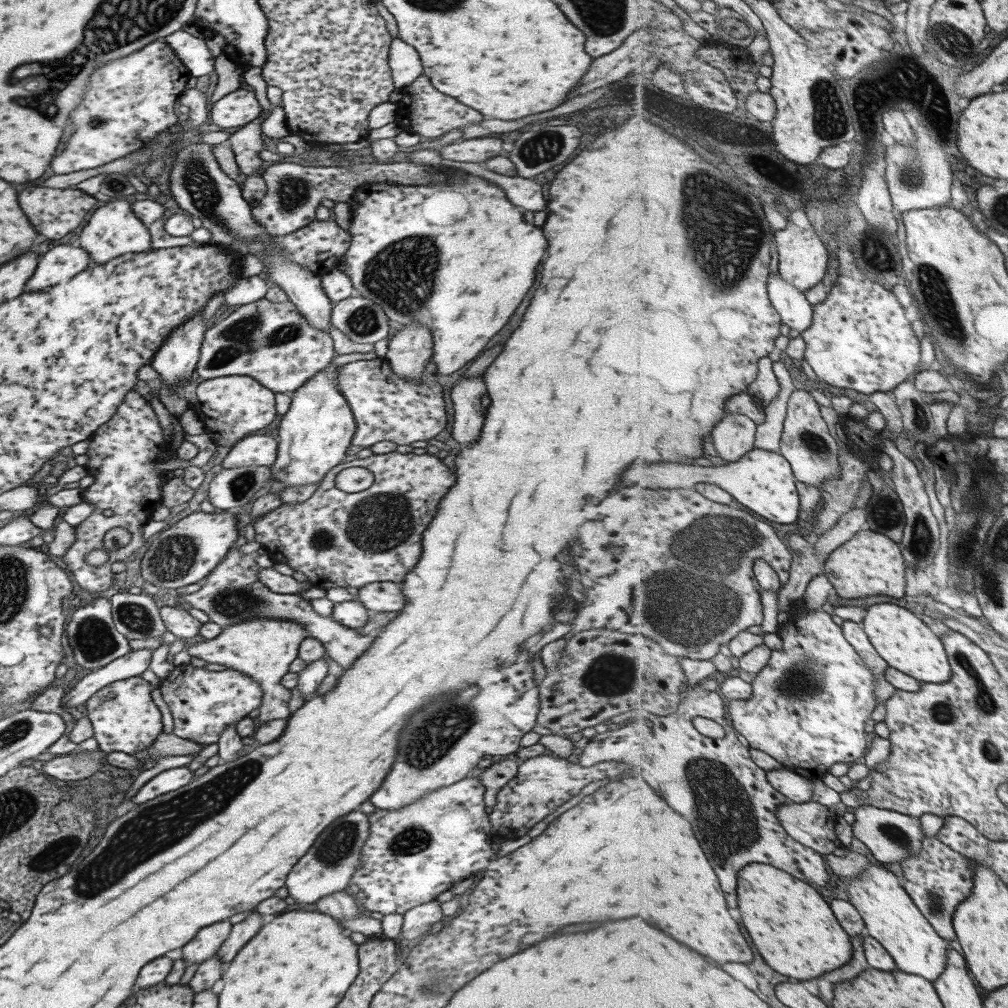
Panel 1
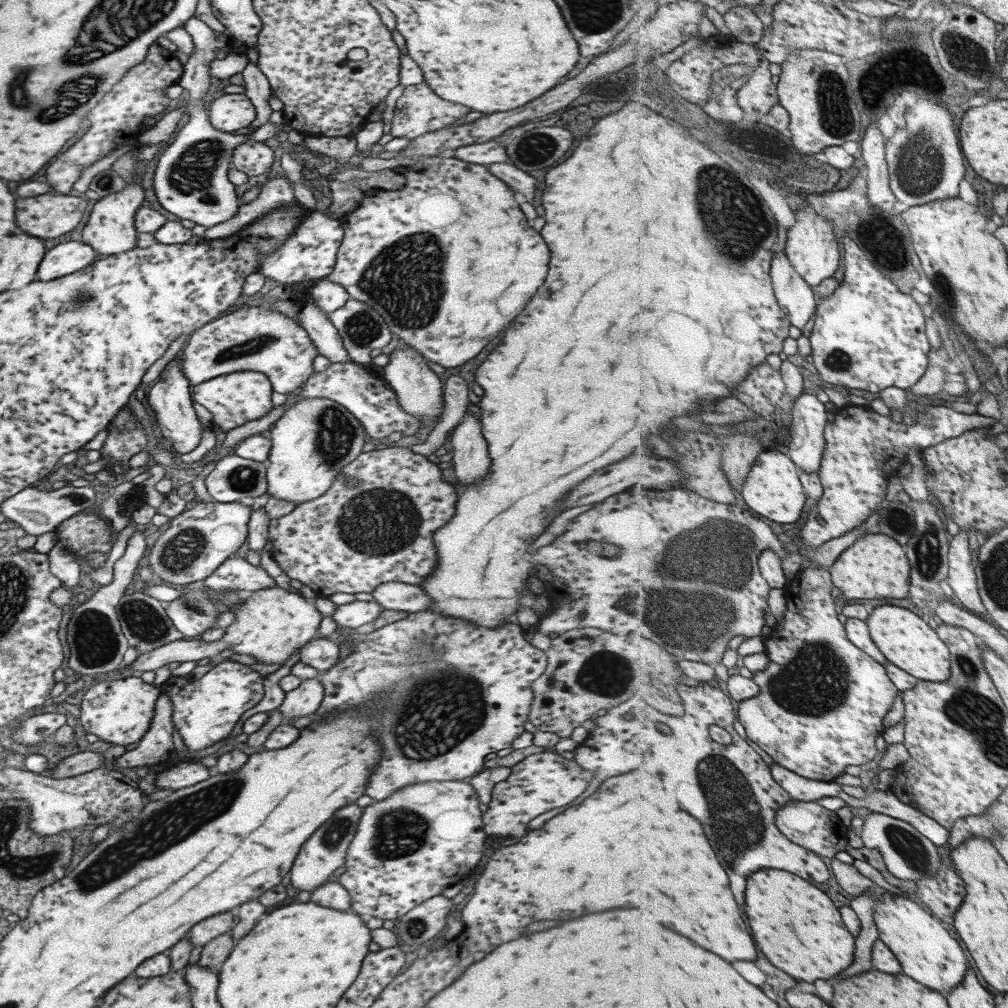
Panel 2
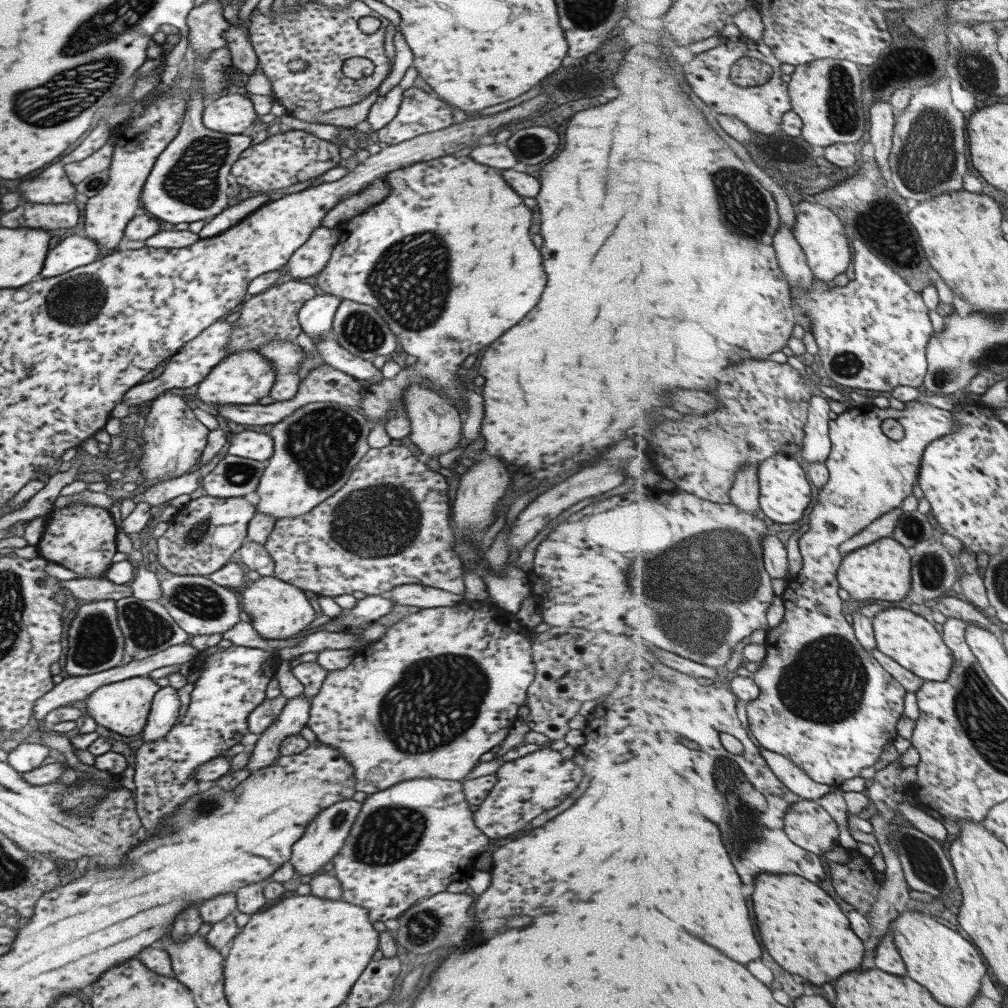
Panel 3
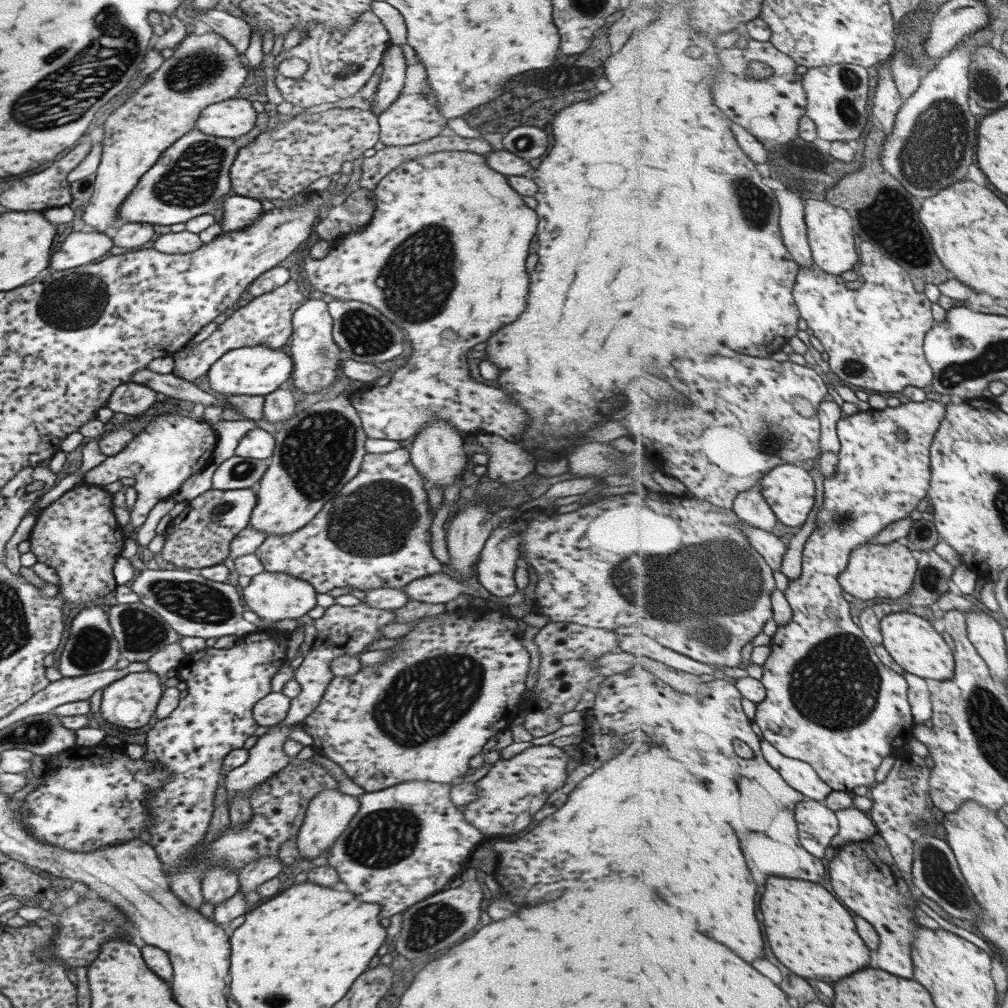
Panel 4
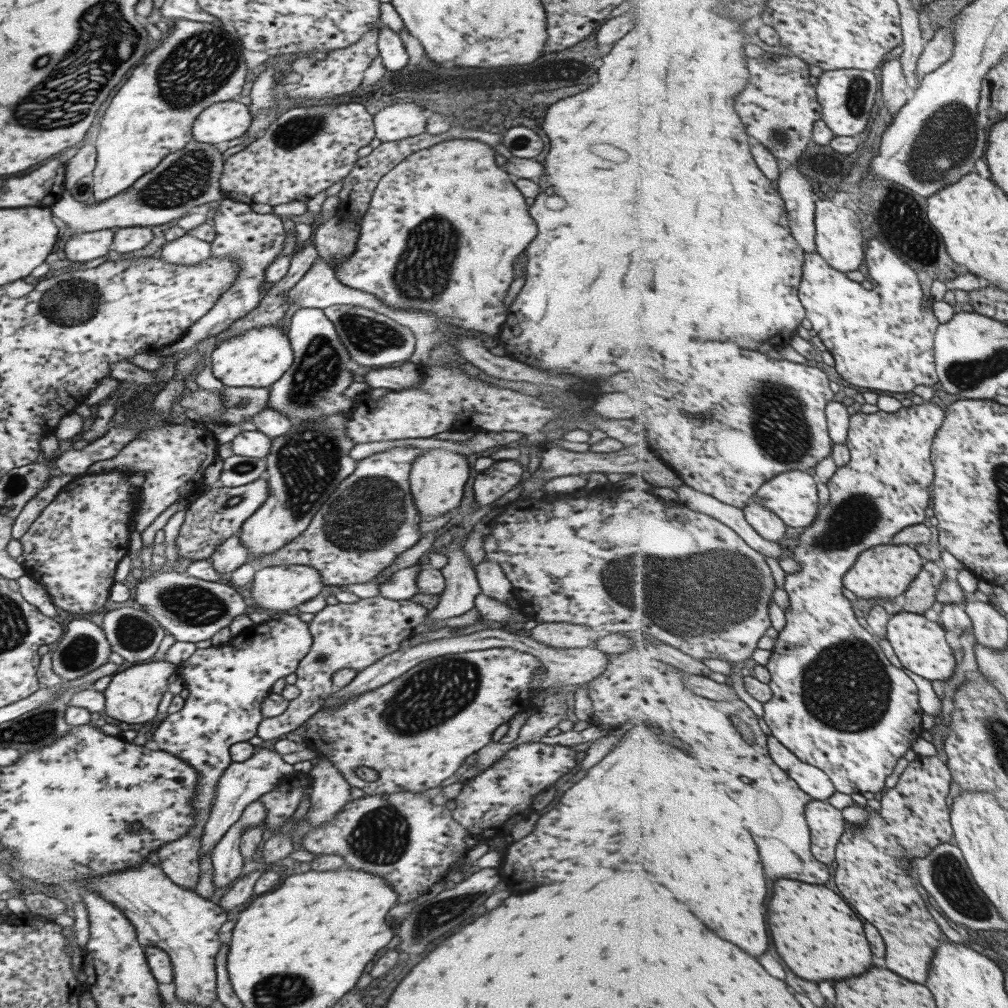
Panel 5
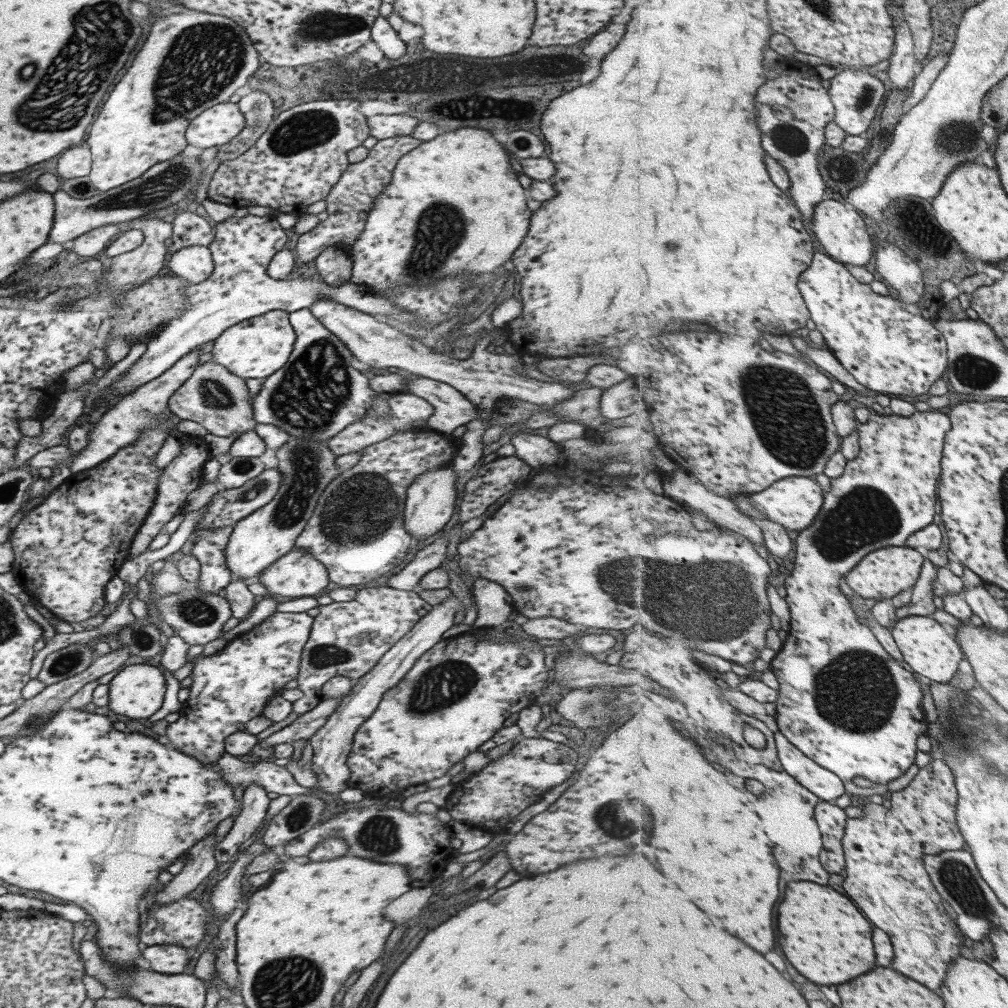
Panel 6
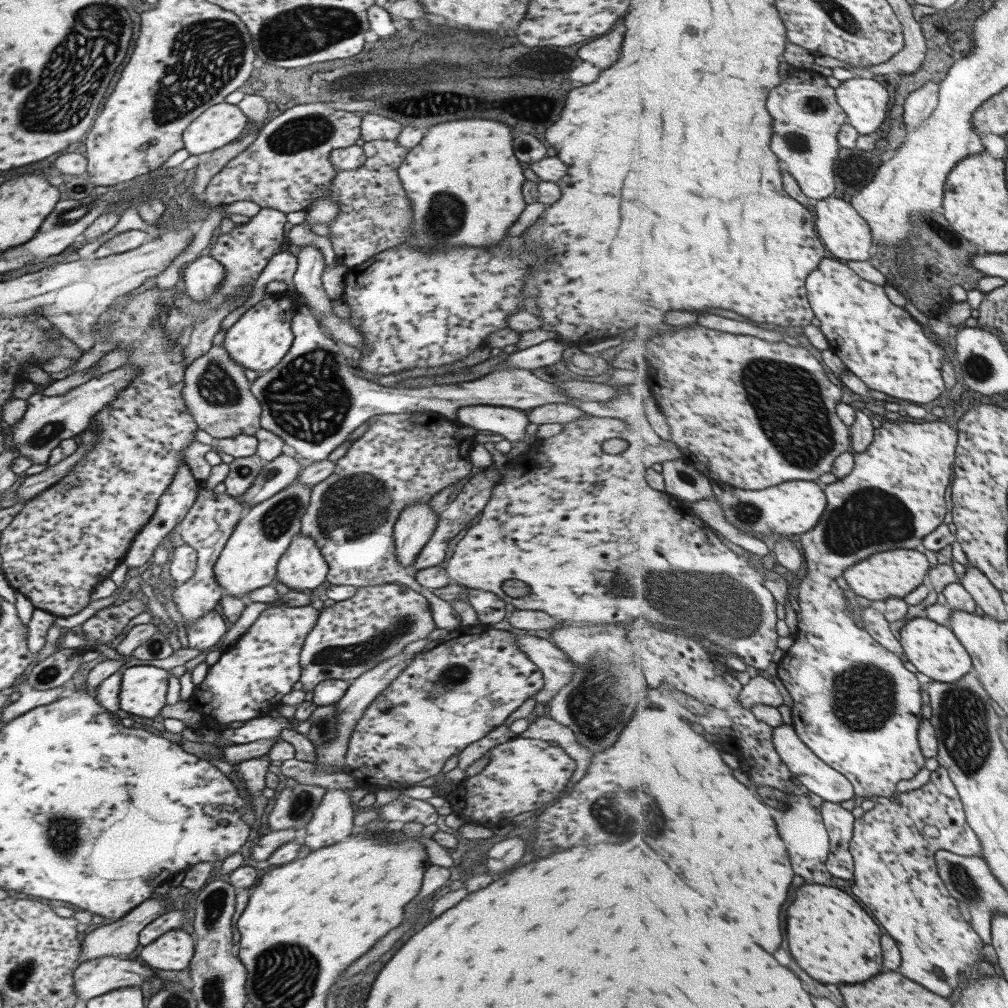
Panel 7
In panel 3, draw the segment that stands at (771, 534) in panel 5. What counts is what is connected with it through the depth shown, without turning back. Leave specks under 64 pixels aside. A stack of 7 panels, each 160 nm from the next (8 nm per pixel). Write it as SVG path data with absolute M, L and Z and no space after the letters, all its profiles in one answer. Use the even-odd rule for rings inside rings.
M747 464L738 472L734 487L730 490L730 497L735 506L751 514L762 514L760 503L760 480L758 467Z

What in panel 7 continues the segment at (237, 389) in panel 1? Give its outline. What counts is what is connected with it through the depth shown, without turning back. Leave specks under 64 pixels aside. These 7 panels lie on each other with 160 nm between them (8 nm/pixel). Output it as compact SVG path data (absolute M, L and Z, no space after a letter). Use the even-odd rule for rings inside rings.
M277 294L264 296L263 299L248 308L224 334L222 347L230 359L244 369L259 373L273 368L282 359L291 346L293 333L291 319L301 303L294 297Z

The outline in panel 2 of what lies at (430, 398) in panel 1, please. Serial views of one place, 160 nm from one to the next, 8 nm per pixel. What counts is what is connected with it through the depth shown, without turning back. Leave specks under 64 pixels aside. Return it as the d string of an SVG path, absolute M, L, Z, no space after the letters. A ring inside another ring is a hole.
M351 361L331 363L325 370L312 371L300 387L301 391L294 396L293 402L299 402L307 397L332 400L340 404L361 423L365 434L370 438L387 438L391 432L395 431L400 432L402 436L411 436L419 430L421 423L425 423L403 412L390 385L369 365Z

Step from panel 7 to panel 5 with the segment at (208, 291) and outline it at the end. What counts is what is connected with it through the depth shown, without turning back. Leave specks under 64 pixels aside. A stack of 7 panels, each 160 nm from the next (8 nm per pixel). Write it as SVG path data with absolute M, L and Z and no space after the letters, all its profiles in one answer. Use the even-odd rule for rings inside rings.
M184 234L177 239L165 241L156 255L171 264L195 266L210 258L210 243Z

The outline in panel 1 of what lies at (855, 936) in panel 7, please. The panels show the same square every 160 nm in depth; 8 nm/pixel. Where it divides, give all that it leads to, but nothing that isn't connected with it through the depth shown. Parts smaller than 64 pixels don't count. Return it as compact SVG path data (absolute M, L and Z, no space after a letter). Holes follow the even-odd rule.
M771 864L743 868L739 874L739 908L761 956L785 976L799 980L819 978L853 958L851 938L837 922L829 902L807 882Z

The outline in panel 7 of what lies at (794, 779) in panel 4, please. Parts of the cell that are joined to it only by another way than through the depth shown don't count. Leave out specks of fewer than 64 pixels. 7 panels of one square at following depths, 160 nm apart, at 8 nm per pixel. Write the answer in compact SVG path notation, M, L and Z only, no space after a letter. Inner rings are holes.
M788 722L774 729L774 745L780 758L788 764L791 772L815 794L832 803L851 800L856 795L855 785L838 769L821 760L799 736L796 726Z

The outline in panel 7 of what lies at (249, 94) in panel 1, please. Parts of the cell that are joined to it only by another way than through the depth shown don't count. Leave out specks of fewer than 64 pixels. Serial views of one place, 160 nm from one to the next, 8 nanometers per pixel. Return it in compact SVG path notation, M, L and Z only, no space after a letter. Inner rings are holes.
M214 104L196 116L183 130L183 149L189 155L219 150L237 140L247 128L248 118L237 105Z

